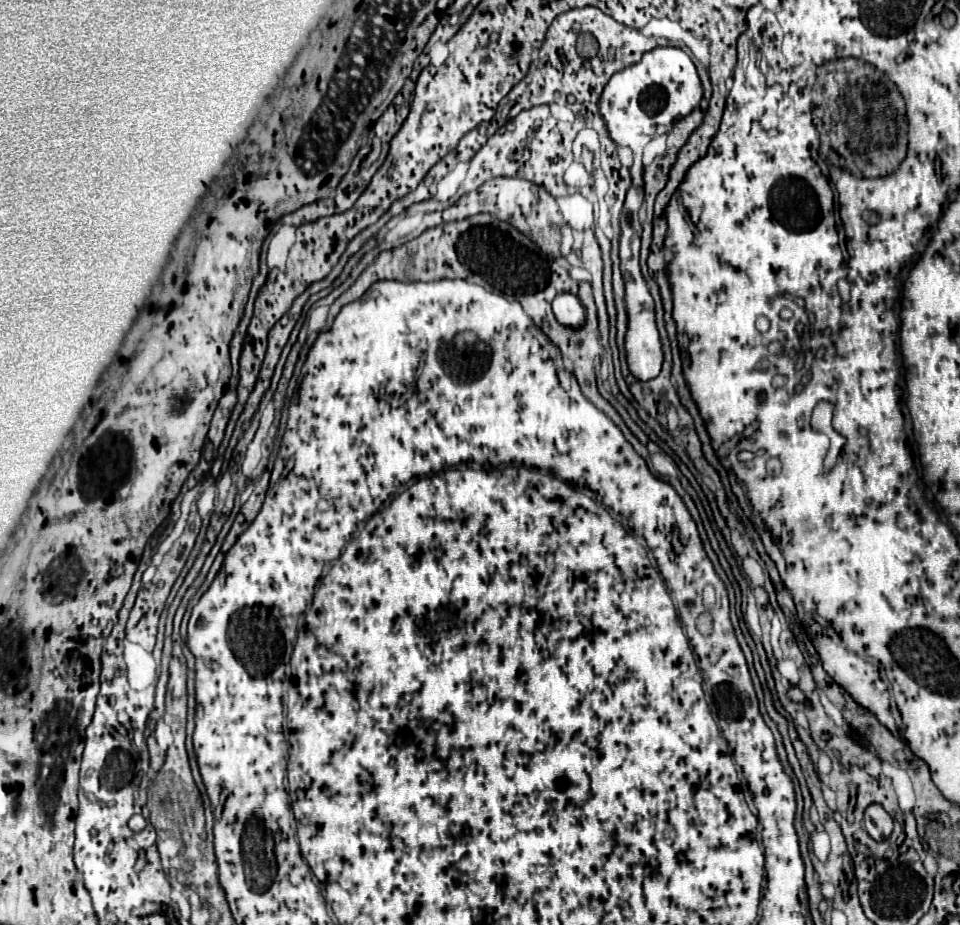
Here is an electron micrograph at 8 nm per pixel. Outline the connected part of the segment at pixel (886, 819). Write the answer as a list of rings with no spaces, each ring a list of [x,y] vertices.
[[[878,803],[868,805],[868,809],[864,811],[864,823],[866,823],[868,835],[876,841],[884,841],[892,833],[892,817]]]

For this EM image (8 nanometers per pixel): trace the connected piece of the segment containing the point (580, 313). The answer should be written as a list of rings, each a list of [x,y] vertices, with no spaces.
[[[560,293],[554,303],[552,303],[552,311],[556,315],[556,319],[560,321],[560,325],[570,327],[570,329],[582,329],[586,323],[586,309],[580,301],[580,297],[576,297],[574,293]]]

